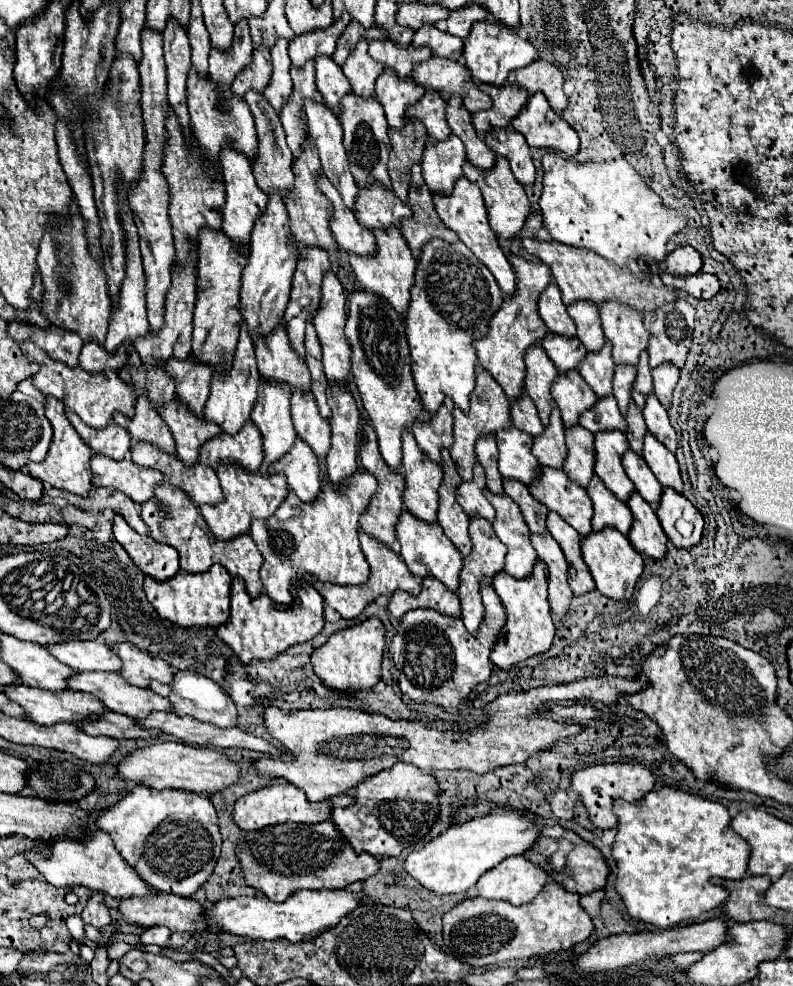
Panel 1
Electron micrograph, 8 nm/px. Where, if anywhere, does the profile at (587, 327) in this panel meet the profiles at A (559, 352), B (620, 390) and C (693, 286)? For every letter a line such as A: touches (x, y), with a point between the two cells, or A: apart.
A: touches (581, 343)
B: apart
C: apart

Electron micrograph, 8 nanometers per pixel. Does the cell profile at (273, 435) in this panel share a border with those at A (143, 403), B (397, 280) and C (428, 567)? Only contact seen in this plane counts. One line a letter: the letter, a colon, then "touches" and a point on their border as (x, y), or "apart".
A: apart
B: apart
C: apart

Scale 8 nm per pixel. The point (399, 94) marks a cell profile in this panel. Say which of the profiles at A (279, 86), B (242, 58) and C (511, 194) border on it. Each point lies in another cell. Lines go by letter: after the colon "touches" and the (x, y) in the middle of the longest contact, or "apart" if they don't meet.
A: apart
B: apart
C: apart

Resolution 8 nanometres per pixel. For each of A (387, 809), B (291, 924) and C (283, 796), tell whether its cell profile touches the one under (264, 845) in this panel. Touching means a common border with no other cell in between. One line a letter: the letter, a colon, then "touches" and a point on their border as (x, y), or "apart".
A: touches (350, 843)
B: touches (297, 890)
C: touches (289, 821)

